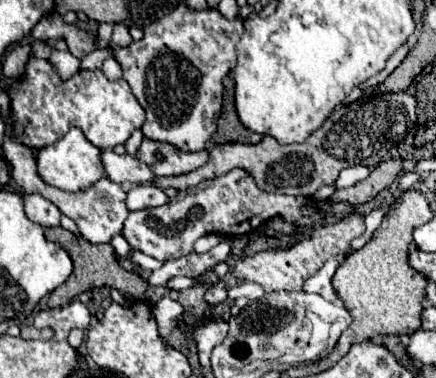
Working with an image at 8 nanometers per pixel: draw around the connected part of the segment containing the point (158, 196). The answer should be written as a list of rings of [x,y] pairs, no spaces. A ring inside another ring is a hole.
[[[136,185],[134,189],[128,191],[128,199],[126,199],[126,207],[130,211],[136,209],[148,209],[148,207],[160,207],[168,201],[168,197],[164,195],[164,191],[156,185]]]

